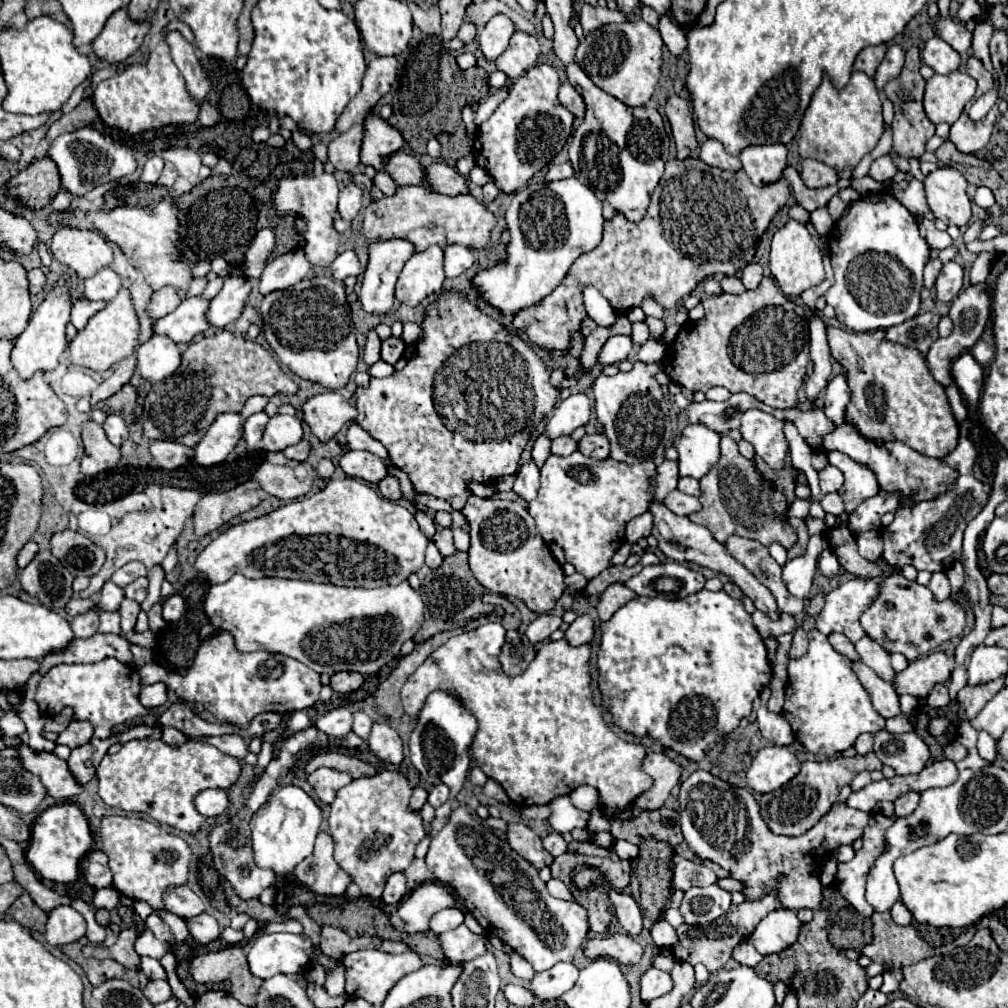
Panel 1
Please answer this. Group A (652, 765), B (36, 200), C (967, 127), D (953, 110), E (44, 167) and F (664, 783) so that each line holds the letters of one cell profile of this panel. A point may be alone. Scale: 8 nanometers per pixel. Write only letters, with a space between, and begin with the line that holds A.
A F
B E
C
D

